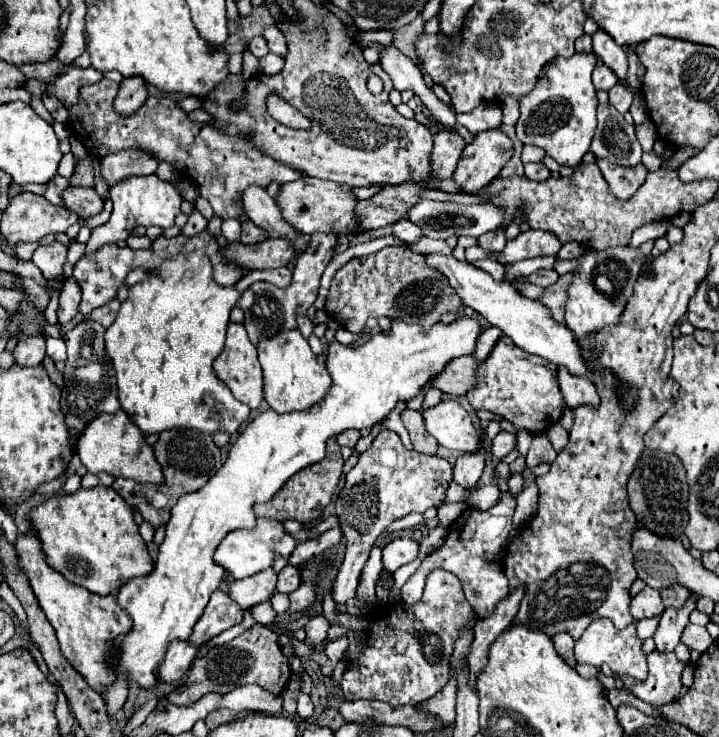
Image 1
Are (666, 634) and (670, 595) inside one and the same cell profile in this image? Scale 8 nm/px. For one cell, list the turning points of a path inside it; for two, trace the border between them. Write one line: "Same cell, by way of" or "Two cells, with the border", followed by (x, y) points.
Two cells, with the border (666, 608), (682, 609), (684, 606), (686, 606), (687, 601), (690, 600), (690, 598), (692, 598), (693, 595)

